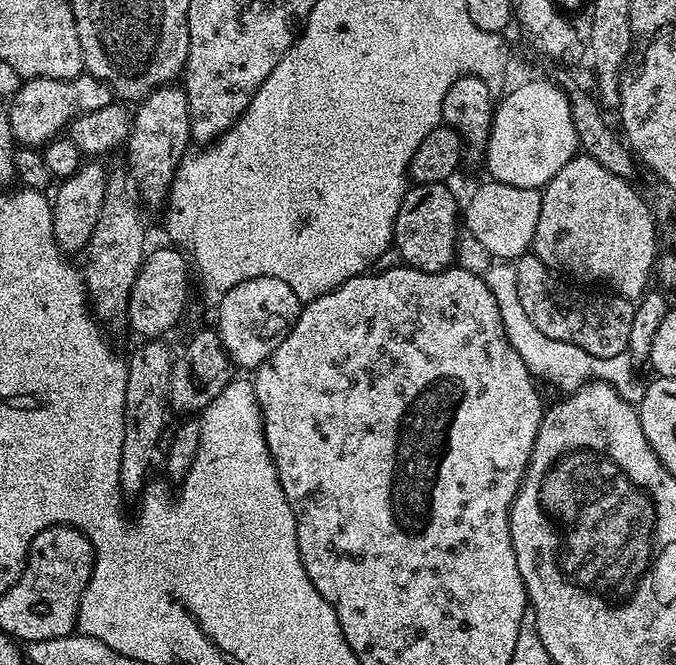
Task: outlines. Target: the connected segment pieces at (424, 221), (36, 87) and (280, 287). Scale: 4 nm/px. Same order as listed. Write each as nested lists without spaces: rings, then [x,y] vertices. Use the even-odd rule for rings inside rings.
[[[413,183],[405,191],[392,227],[392,244],[409,268],[443,272],[456,259],[458,208],[456,212],[456,196],[448,187],[447,183]]]
[[[87,74],[76,76],[73,80],[54,78],[24,80],[8,104],[10,130],[17,145],[43,146],[49,140],[55,140],[61,135],[83,112],[102,110],[102,106],[113,103],[113,100],[112,91],[101,80]]]
[[[269,276],[238,282],[238,286],[234,286],[225,296],[220,297],[218,307],[220,307],[218,333],[221,346],[236,366],[240,364],[260,365],[272,353],[272,350],[280,345],[282,338],[286,338],[286,334],[292,329],[292,323],[296,321],[298,315],[298,301],[294,290],[290,290],[290,286],[282,282],[282,278],[270,278]]]

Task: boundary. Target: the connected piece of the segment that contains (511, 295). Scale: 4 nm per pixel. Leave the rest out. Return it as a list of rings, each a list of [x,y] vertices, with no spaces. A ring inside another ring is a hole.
[[[492,262],[483,277],[490,294],[493,295],[494,302],[497,303],[497,312],[502,320],[506,338],[510,346],[514,346],[518,358],[522,358],[522,362],[528,367],[533,377],[542,382],[546,380],[558,388],[568,388],[564,390],[575,390],[591,381],[603,380],[605,384],[613,385],[621,394],[628,393],[627,391],[631,388],[634,395],[643,395],[646,384],[645,381],[642,382],[636,377],[637,365],[630,355],[598,358],[594,354],[586,354],[582,346],[546,338],[546,334],[542,334],[542,330],[538,330],[538,326],[530,322],[526,310],[522,310],[522,302],[518,302],[518,280],[515,267],[511,263]]]

